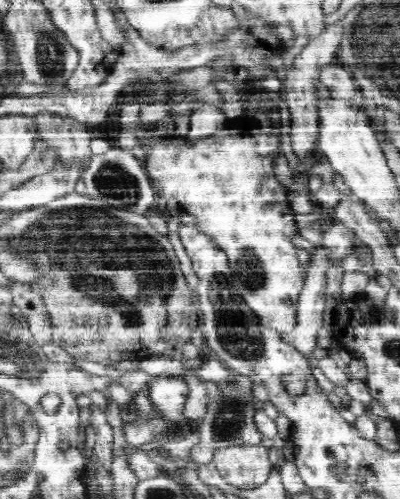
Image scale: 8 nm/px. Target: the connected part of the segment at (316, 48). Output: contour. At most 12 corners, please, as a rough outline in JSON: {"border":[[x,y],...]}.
{"border":[[337,21],[302,47],[282,85],[290,147],[299,161],[316,152],[318,67],[336,61]]}

